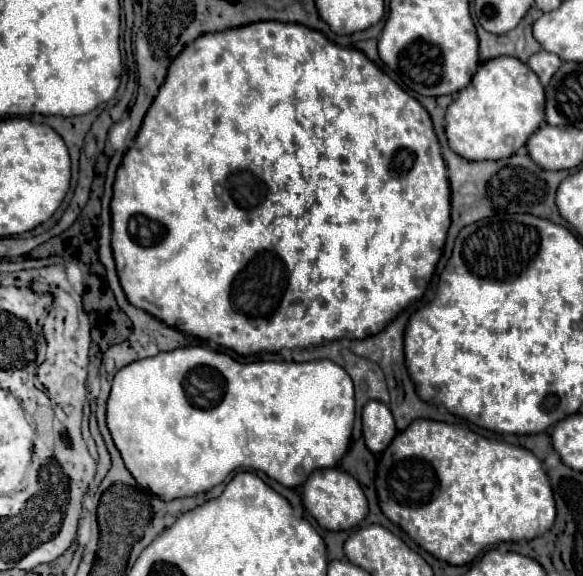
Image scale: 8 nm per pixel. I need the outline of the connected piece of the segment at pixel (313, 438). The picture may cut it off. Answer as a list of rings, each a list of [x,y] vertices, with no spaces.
[[[181,347],[177,351],[167,351],[149,359],[139,359],[123,369],[117,371],[113,379],[113,389],[107,401],[107,428],[111,431],[111,437],[115,441],[115,447],[119,449],[125,467],[129,473],[135,477],[135,481],[145,489],[163,501],[171,501],[177,497],[191,497],[197,493],[205,493],[225,481],[229,473],[233,473],[239,467],[255,469],[267,473],[271,479],[279,481],[285,487],[301,487],[305,479],[315,471],[315,469],[325,469],[325,467],[335,467],[341,457],[345,455],[349,441],[351,441],[351,431],[355,418],[355,393],[353,381],[349,373],[339,367],[337,363],[329,359],[319,359],[319,361],[307,361],[307,363],[287,363],[287,361],[253,361],[253,363],[239,363],[231,355],[221,353],[221,351],[209,351],[203,347]]]

